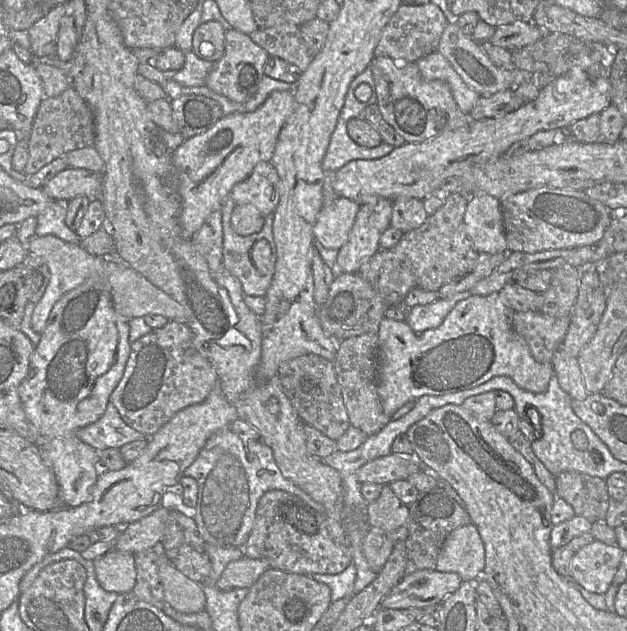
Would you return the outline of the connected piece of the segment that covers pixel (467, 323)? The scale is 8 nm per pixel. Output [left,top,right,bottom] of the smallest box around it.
[377,292,555,417]

